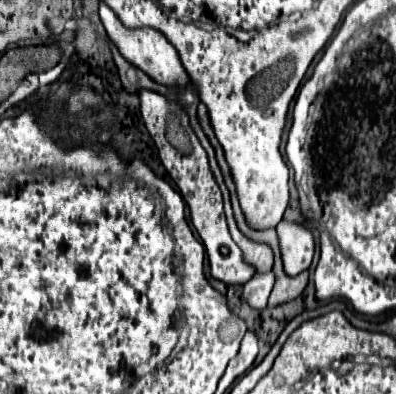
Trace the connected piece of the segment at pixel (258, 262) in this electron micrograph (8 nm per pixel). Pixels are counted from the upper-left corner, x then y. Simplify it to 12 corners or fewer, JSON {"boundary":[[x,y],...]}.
{"boundary":[[227,212],[231,238],[257,272],[273,268],[269,244],[249,240]]}

